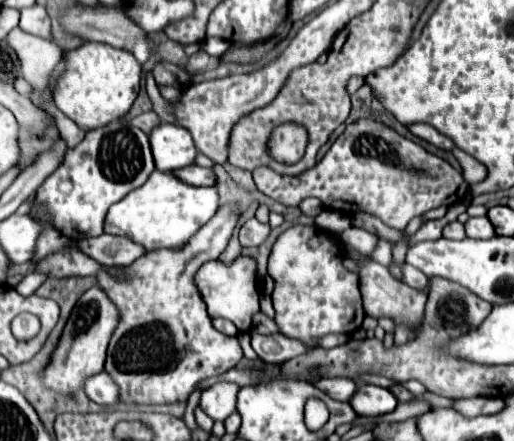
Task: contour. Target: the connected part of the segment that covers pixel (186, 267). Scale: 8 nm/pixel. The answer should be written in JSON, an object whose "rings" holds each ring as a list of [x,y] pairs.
{"rings":[[[226,203],[218,209],[212,221],[208,221],[182,249],[150,251],[142,259],[134,261],[130,267],[122,269],[122,277],[114,277],[106,269],[98,271],[96,275],[98,287],[102,287],[102,291],[110,295],[110,301],[114,301],[120,313],[118,327],[114,329],[108,345],[106,373],[120,387],[124,403],[156,405],[156,403],[186,401],[188,395],[194,391],[196,383],[200,383],[206,377],[226,373],[242,359],[242,349],[238,339],[218,333],[214,329],[212,319],[206,313],[206,303],[202,301],[200,293],[194,287],[194,273],[200,269],[202,263],[218,259],[218,255],[226,249],[238,219],[240,219],[240,205]]]}

